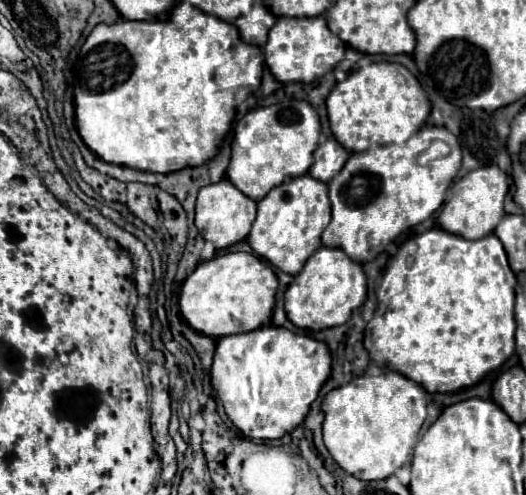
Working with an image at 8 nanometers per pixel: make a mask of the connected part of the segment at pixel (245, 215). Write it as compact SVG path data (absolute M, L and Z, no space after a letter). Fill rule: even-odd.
M220 180L216 184L208 184L200 190L196 200L196 228L204 240L214 242L218 250L228 248L240 240L244 240L252 228L256 218L256 202L242 194L230 180Z

